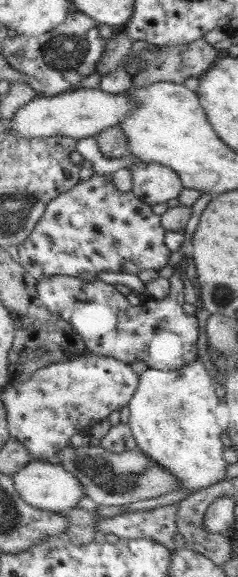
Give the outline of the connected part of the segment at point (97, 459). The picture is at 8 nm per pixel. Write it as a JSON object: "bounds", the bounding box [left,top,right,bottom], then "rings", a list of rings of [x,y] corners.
{"bounds":[56,445,180,506],"rings":[[[84,445],[79,448],[66,446],[56,455],[60,459],[60,465],[80,479],[87,495],[98,505],[124,506],[130,502],[156,498],[180,487],[176,475],[156,464],[156,461],[152,461],[152,458],[138,448],[115,453],[100,445]]]}

